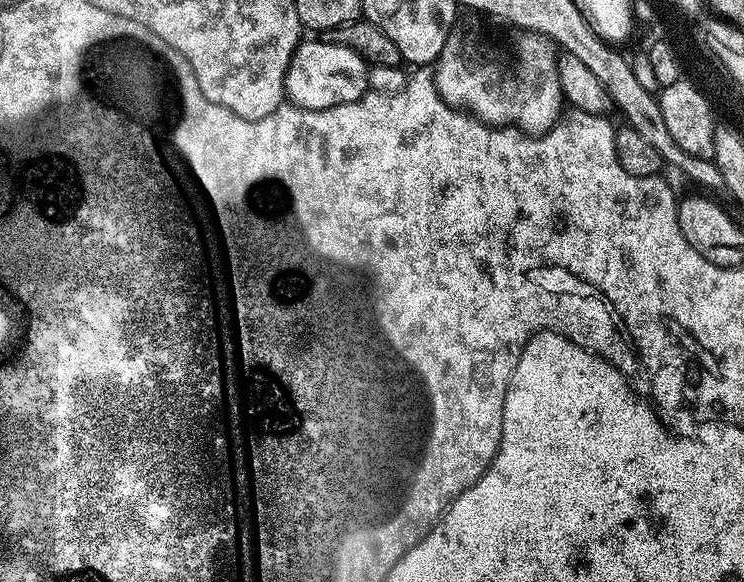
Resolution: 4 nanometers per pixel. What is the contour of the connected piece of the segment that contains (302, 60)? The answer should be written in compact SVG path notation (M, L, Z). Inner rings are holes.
M305 39L292 53L292 60L284 75L287 99L297 108L310 110L333 108L361 100L370 88L369 65L354 50L337 44L326 46L325 41L320 40Z

